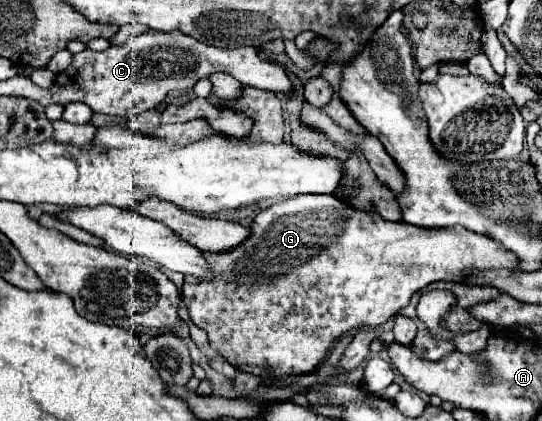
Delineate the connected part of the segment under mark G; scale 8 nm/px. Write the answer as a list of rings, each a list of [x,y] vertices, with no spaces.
[[[297,195],[293,199],[281,201],[271,205],[269,209],[261,211],[255,217],[255,223],[251,225],[251,237],[239,245],[233,251],[227,253],[205,253],[205,259],[209,263],[211,273],[215,275],[213,281],[201,281],[201,279],[187,279],[187,283],[183,285],[183,293],[181,299],[189,309],[191,321],[203,329],[209,337],[209,345],[233,367],[237,367],[239,371],[245,373],[253,373],[259,377],[267,377],[267,375],[275,375],[279,379],[289,379],[289,377],[297,377],[297,375],[305,375],[311,373],[321,359],[329,353],[331,345],[343,337],[347,331],[351,329],[361,329],[361,327],[369,327],[375,329],[379,325],[383,325],[389,317],[397,315],[399,309],[403,309],[411,295],[417,293],[419,289],[423,289],[429,283],[435,281],[453,281],[453,283],[461,283],[465,279],[465,271],[467,269],[509,269],[509,271],[517,271],[517,257],[509,251],[505,251],[497,241],[473,233],[461,225],[455,227],[443,227],[443,229],[425,229],[425,227],[417,227],[417,225],[409,225],[409,223],[393,223],[393,221],[385,221],[381,219],[377,213],[365,213],[359,209],[353,209],[349,205],[345,205],[341,199],[333,197],[333,195]]]

